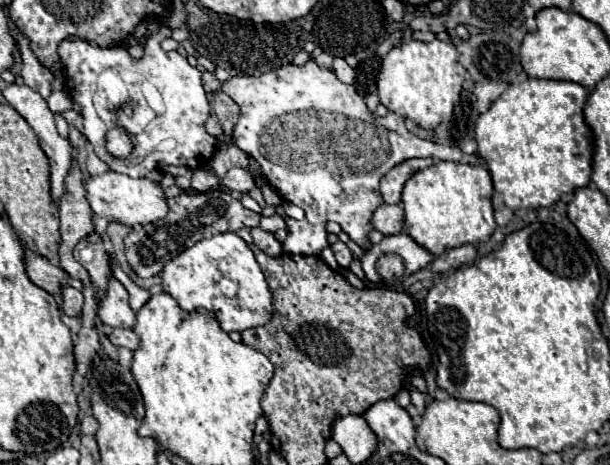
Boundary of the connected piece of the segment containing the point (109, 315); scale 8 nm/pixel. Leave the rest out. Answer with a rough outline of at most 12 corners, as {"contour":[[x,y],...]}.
{"contour":[[115,277],[97,315],[109,327],[133,329],[129,295]]}

